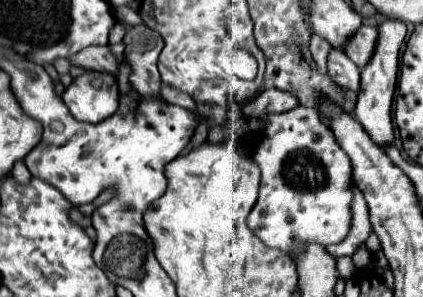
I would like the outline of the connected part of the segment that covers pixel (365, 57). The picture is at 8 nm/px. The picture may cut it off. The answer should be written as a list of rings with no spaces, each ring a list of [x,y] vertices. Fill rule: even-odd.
[[[362,25],[360,31],[348,41],[346,55],[362,69],[370,61],[370,55],[374,55],[374,43],[376,43],[378,31],[370,25]]]

